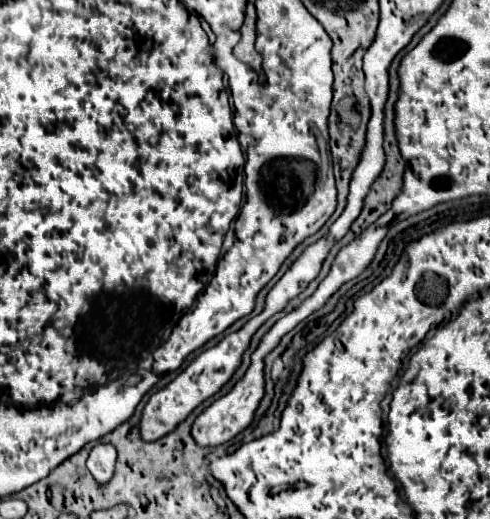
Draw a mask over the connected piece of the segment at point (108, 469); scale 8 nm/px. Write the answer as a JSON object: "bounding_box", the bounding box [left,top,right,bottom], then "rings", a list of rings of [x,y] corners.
{"bounding_box":[87,444,117,486],"rings":[[[97,444],[91,450],[91,454],[87,458],[87,468],[93,474],[95,482],[99,482],[101,486],[111,480],[115,458],[117,458],[117,452],[109,444]]]}

